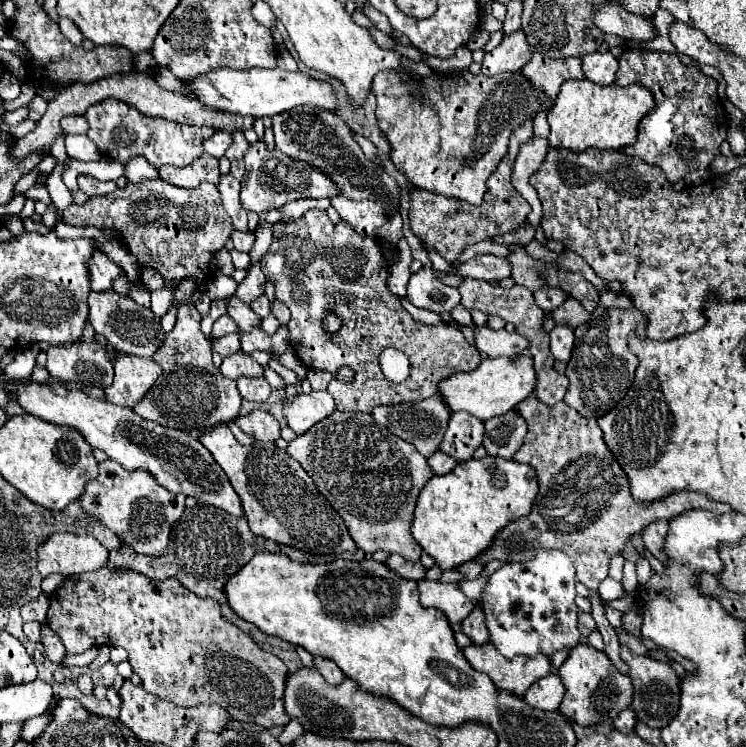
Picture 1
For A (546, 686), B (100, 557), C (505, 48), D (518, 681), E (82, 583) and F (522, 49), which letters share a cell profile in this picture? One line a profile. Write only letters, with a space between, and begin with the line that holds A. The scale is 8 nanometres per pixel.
A
B
C F
D
E

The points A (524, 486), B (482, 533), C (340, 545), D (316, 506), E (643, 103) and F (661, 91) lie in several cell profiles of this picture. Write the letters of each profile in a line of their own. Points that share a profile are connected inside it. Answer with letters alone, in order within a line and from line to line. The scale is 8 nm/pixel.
A B
C D
E
F

